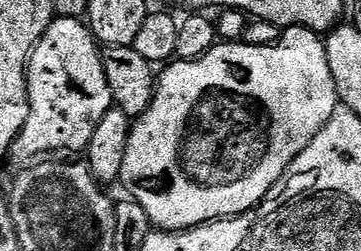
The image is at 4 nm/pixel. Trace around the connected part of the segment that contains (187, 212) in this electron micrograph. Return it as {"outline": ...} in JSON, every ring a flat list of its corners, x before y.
{"outline":[[303,26,285,27,279,41,271,46,249,46,242,40,223,41,213,45,200,58,190,61,174,60,163,70,166,71,157,75,154,99,150,101,149,108,130,127,128,152,124,152,124,168,120,179,121,185,126,185,125,193,136,199,140,208,144,208,151,227,162,232,191,230,193,226,204,226,253,210,282,178,282,173,294,163,294,158,300,156,300,152,304,152,311,140,326,127,328,120,340,106,338,89,334,83,332,68,328,64,326,43,315,31,305,30]]}

